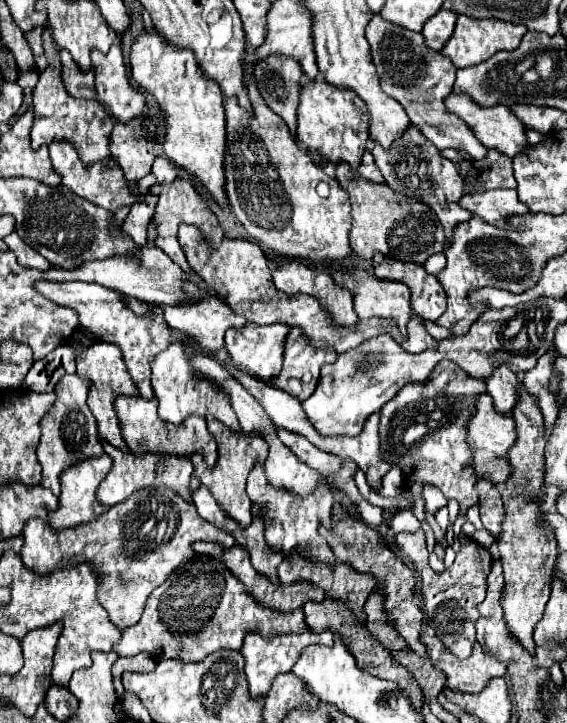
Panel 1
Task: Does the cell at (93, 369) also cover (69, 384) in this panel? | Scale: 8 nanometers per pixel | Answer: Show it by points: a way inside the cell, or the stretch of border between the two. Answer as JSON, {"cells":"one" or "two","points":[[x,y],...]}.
{"cells":"two","points":[[77,374],[90,380],[91,385],[87,404],[92,415],[96,418],[99,438],[103,442]]}

